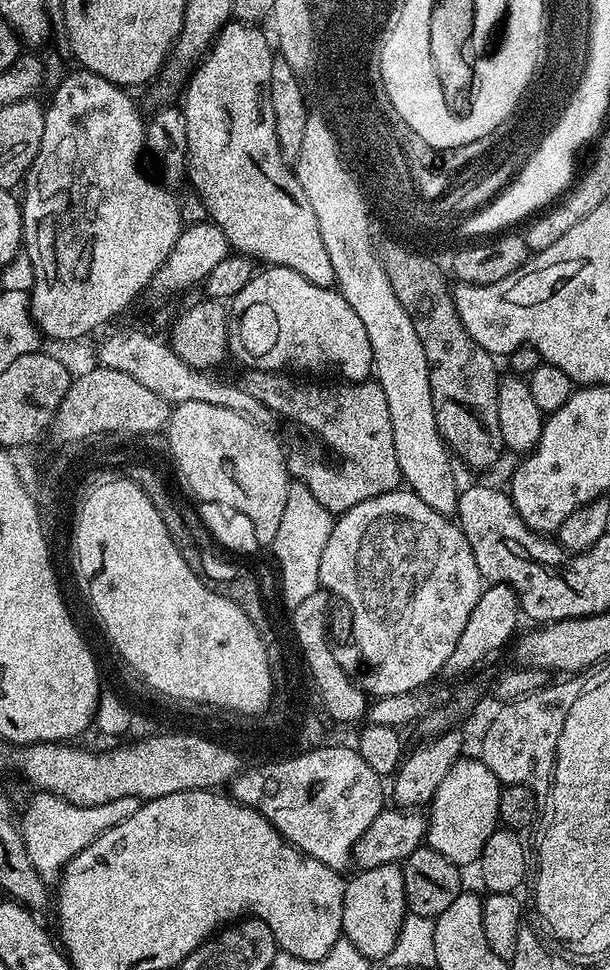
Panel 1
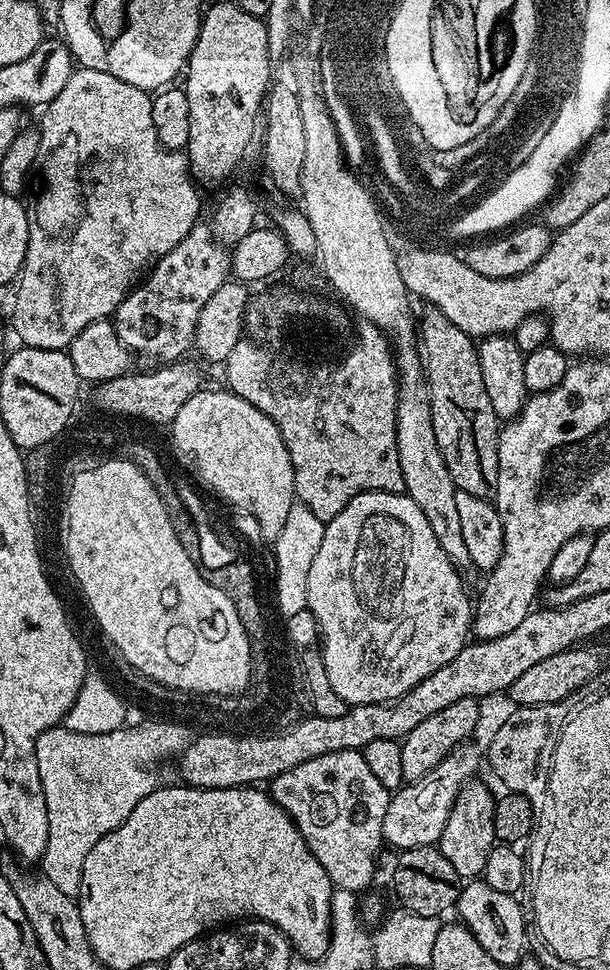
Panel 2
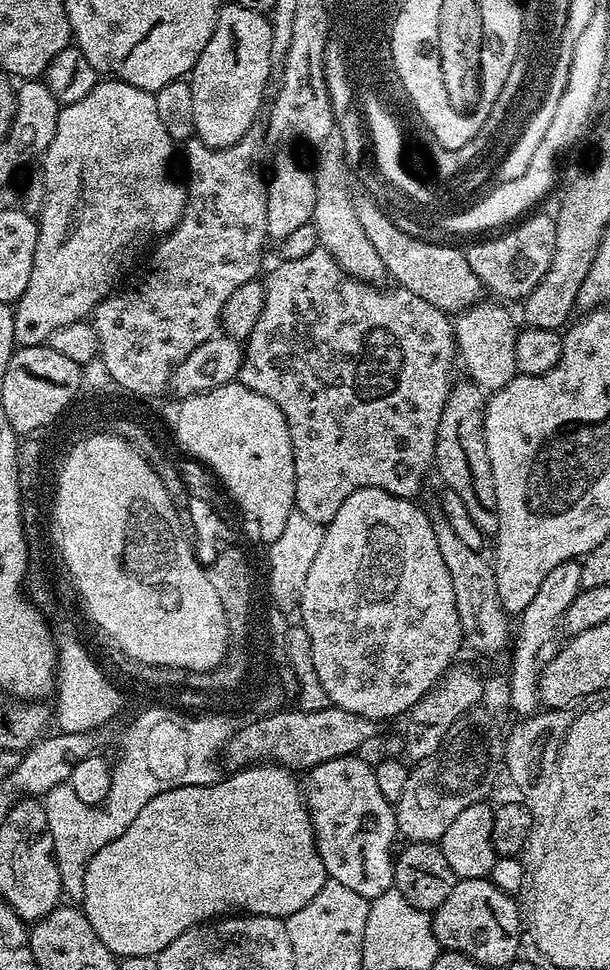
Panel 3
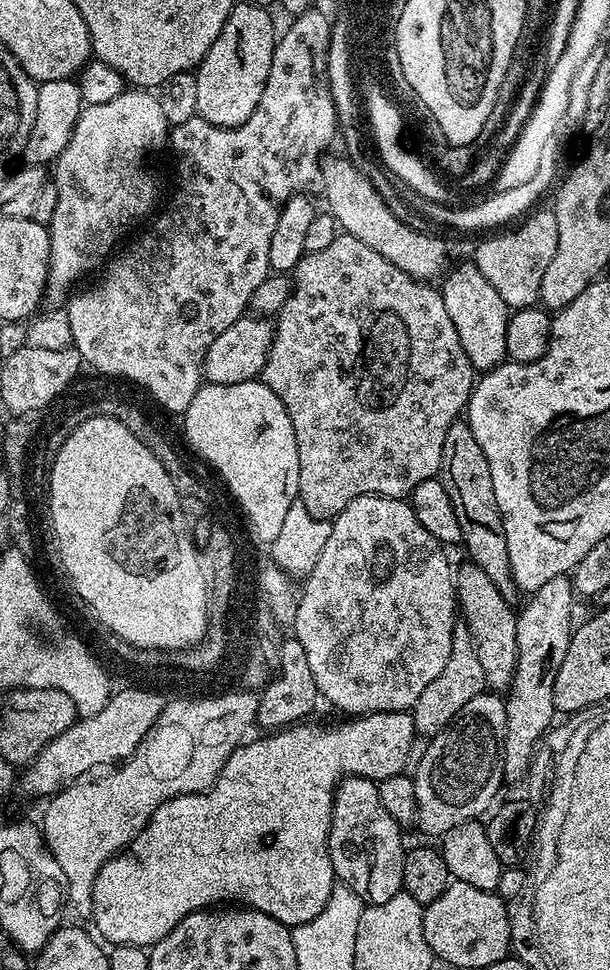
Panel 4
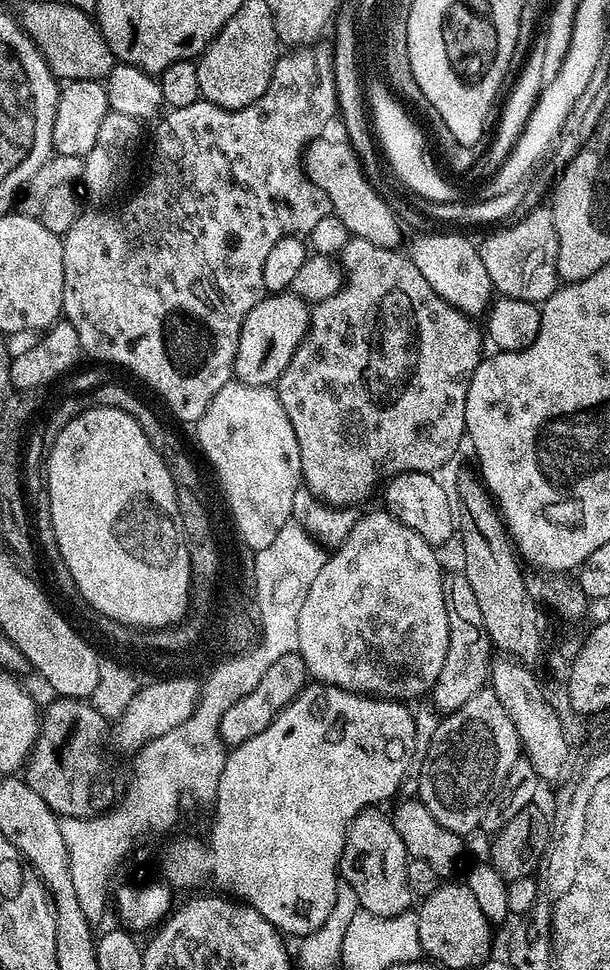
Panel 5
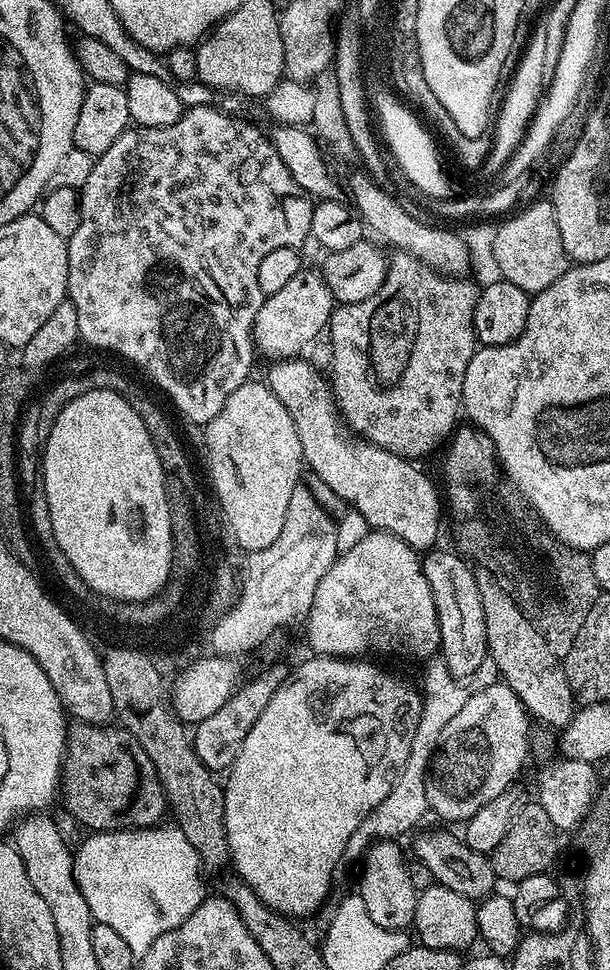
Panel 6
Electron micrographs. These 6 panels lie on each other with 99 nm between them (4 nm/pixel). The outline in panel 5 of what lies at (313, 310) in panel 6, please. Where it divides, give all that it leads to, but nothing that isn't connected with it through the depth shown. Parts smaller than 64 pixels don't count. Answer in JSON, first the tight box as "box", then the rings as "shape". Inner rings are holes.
{"box":[232,291,310,388],"shape":[[[291,291],[265,294],[244,316],[242,330],[238,338],[238,350],[232,367],[235,379],[242,384],[266,388],[275,385],[277,378],[290,366],[294,350],[304,340],[308,332],[310,304],[301,296],[292,295]]]}

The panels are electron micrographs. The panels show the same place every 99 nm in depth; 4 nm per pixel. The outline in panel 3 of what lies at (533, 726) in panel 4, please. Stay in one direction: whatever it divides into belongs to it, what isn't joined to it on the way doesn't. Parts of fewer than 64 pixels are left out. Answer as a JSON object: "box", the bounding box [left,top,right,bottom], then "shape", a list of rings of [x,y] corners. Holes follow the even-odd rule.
{"box":[508,560,582,718],"shape":[[[564,560],[558,566],[554,566],[554,570],[550,570],[550,574],[546,574],[546,578],[542,582],[542,586],[538,586],[538,594],[534,594],[534,602],[530,602],[530,606],[526,606],[524,612],[519,613],[520,629],[514,632],[514,647],[512,652],[512,669],[508,672],[508,700],[512,703],[512,708],[517,713],[517,717],[523,718],[532,715],[541,707],[540,695],[538,694],[538,678],[542,674],[542,670],[546,666],[546,662],[550,662],[550,658],[554,658],[554,654],[561,646],[562,624],[564,615],[566,614],[566,606],[570,606],[570,602],[574,602],[574,598],[582,588],[582,563],[580,560]]]}

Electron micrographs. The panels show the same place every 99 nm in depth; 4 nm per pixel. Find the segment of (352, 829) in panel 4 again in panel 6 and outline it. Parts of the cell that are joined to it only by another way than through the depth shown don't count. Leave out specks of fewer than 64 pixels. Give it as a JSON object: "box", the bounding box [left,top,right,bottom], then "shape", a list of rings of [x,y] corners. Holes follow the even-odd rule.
{"box":[358,840,418,932],"shape":[[[377,840],[364,853],[362,857],[364,869],[360,872],[358,895],[360,895],[362,902],[366,906],[366,914],[370,914],[370,918],[374,918],[374,922],[378,922],[378,926],[386,926],[386,930],[402,932],[413,927],[412,919],[416,913],[416,897],[418,893],[414,882],[410,882],[409,861],[404,860],[404,852],[398,845],[399,843],[396,840]]]}

